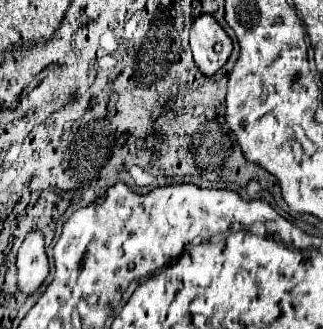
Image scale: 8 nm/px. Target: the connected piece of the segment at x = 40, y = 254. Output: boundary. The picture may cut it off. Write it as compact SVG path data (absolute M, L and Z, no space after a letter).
M30 232L24 244L20 246L16 274L18 274L18 292L22 292L24 296L32 296L34 292L38 292L42 282L46 280L48 256L40 232Z

